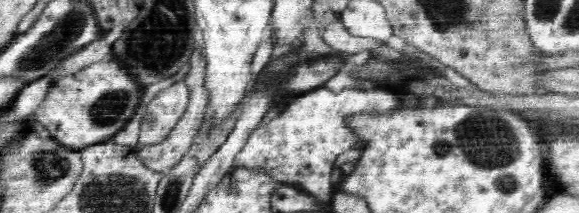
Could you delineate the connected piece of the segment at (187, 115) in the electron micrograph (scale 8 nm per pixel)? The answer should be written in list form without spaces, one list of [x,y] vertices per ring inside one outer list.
[[[197,47],[194,48],[194,53],[190,56],[190,72],[186,74],[183,80],[190,90],[186,112],[182,114],[182,118],[178,120],[178,124],[172,128],[172,132],[168,134],[168,138],[166,138],[166,140],[162,140],[160,144],[154,144],[154,146],[142,146],[138,143],[135,147],[136,154],[138,155],[140,161],[142,161],[148,169],[152,169],[152,171],[162,173],[164,169],[176,166],[185,155],[185,152],[193,144],[193,140],[201,128],[204,118],[204,111],[206,110],[206,104],[208,104],[208,91],[206,91],[206,87],[204,87],[204,84],[206,84],[205,56],[199,55],[196,49]]]

